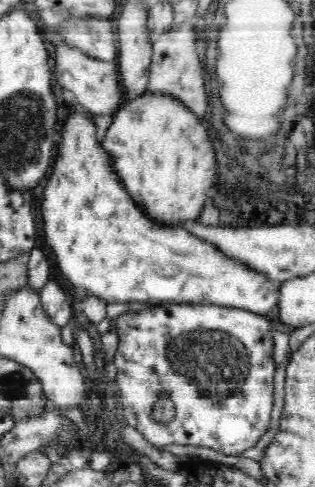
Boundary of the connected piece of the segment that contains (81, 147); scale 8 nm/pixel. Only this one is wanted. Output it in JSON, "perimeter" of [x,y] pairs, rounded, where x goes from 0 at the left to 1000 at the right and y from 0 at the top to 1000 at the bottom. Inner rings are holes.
{"perimeter":[[[213,220],[219,236],[133,417],[146,499],[178,528],[194,569],[330,618],[667,618],[832,647],[879,630],[889,585],[857,571],[721,528],[673,499],[578,466],[514,466],[467,446],[381,378],[305,281],[295,240]]]}

